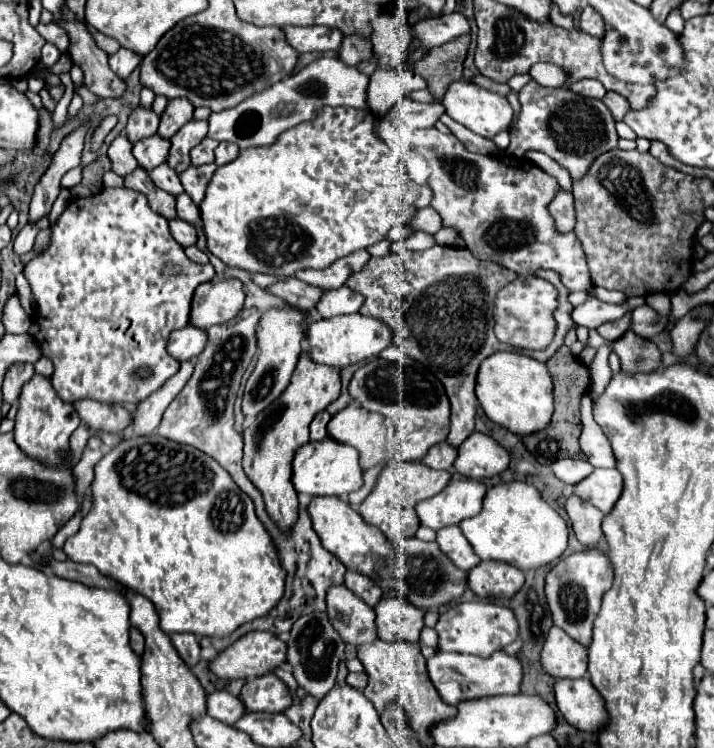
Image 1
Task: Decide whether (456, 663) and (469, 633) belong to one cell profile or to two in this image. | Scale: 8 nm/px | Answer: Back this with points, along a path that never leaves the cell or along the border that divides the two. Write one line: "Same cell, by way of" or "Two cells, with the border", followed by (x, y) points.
Two cells, with the border (438, 650), (442, 650), (443, 652), (474, 654), (486, 658), (489, 657), (493, 652), (501, 650), (503, 646), (506, 646)

